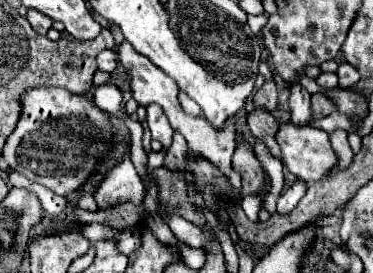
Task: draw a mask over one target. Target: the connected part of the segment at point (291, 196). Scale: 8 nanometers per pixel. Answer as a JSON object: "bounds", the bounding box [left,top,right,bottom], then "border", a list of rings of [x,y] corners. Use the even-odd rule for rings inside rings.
{"bounds":[278,180,308,214],"border":[[[296,180],[280,198],[278,198],[278,212],[286,214],[290,210],[296,208],[296,204],[300,202],[300,198],[304,196],[304,190],[308,188],[308,184],[304,180]]]}

